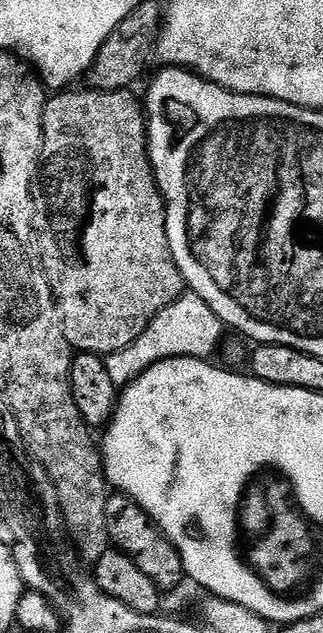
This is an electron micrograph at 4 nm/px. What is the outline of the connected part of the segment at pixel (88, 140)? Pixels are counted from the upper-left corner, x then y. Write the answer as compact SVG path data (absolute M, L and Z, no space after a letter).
M60 90L55 94L49 95L44 101L44 145L40 151L40 167L38 175L34 180L34 232L38 237L38 259L40 266L44 270L44 277L47 278L49 286L52 288L52 297L56 300L56 311L60 313L60 322L64 325L64 333L68 339L68 344L76 352L89 352L95 356L112 356L118 350L126 350L126 346L130 346L141 336L146 330L146 326L150 326L150 322L162 310L166 310L166 306L170 306L179 296L183 296L186 291L186 285L182 274L178 270L178 266L174 262L174 258L170 254L170 242L166 234L166 208L164 206L164 195L160 192L160 187L156 181L156 176L152 173L152 163L148 157L148 121L144 111L143 103L136 100L135 91L125 90L123 92L98 92L95 90L87 90L88 92L76 92L77 90Z

